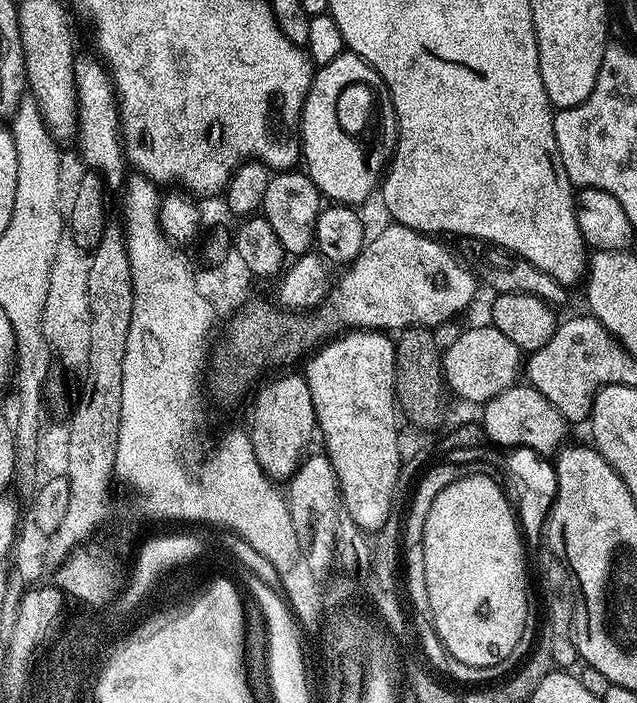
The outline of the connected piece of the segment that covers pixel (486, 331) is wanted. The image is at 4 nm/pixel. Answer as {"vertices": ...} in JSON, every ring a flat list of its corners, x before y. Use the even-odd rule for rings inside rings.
{"vertices":[[491,326,468,328,453,338,445,352,443,349,442,371,448,388,452,387,462,399,483,406,498,394,516,387,522,376,522,353,502,330]]}

